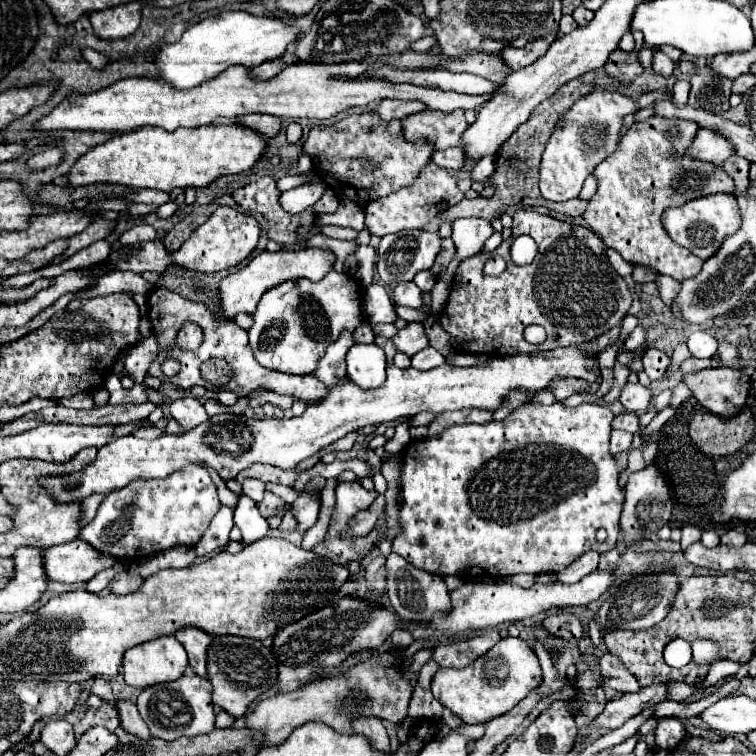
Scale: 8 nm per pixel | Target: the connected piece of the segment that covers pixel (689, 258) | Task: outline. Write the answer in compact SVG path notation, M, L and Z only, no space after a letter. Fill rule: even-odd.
M651 116L631 124L623 134L617 152L593 170L597 192L583 212L589 228L627 262L649 266L653 272L671 276L679 282L695 278L703 260L669 238L661 224L661 214L671 206L681 206L701 196L735 192L733 178L721 166L687 156L697 132L699 124L683 118Z

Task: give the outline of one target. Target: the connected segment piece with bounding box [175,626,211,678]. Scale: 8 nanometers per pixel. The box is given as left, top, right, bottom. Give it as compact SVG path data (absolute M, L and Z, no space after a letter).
M183 628L175 632L175 638L183 644L185 652L189 654L189 666L201 678L207 678L207 648L211 644L211 636L201 632L199 628Z

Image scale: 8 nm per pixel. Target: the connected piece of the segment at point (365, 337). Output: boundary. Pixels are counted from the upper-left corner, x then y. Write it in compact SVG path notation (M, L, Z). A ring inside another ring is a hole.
M365 322L365 324L361 324L359 328L355 328L355 342L357 344L371 344L371 342L375 342L375 334L373 334L373 330L371 330L371 326Z

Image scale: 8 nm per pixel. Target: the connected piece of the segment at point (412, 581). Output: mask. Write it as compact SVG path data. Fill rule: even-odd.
M389 554L387 558L387 594L389 594L395 614L401 620L407 620L413 624L429 624L437 612L451 610L451 598L449 598L449 590L443 578L411 566L399 554Z

